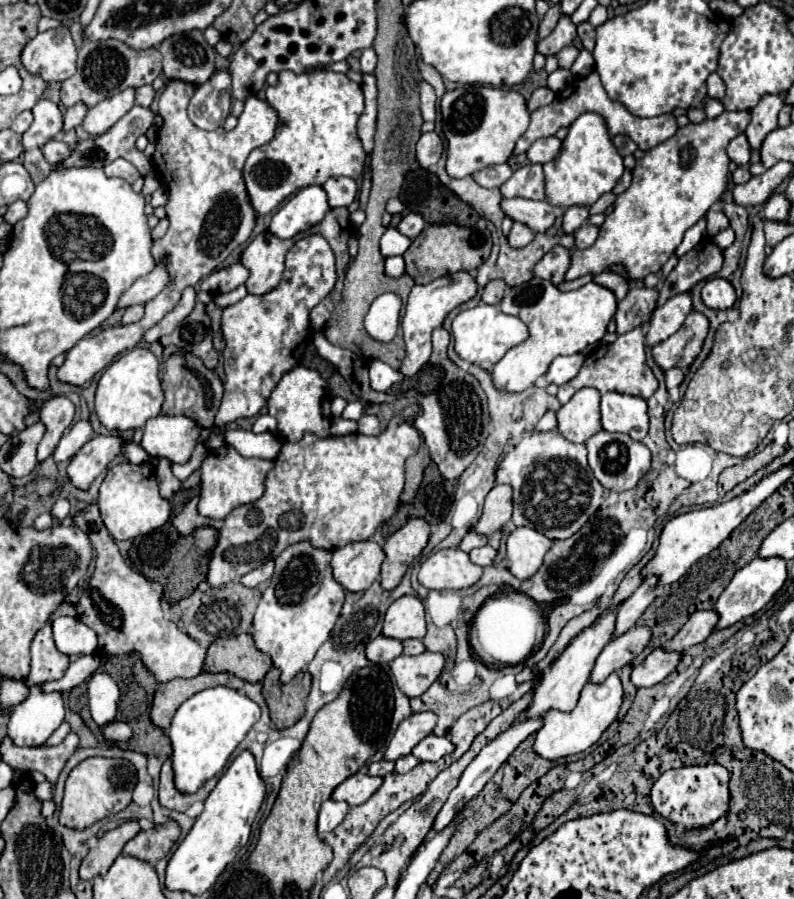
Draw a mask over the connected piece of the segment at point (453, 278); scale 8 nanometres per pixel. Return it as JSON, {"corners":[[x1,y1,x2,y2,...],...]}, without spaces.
{"corners":[[458,271,452,275,444,275,428,285,412,287,408,303,406,303,406,313,402,317,402,331,404,331,404,341,406,341,406,357,400,367,402,375,412,377,422,369,422,365,430,359,430,353,432,353,432,345,430,345,432,331,442,325,442,321,452,309,470,301,476,293,478,293,478,283,468,271]]}

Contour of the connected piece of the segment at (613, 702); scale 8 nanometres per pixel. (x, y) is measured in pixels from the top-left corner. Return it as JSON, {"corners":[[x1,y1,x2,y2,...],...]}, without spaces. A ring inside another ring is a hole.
{"corners":[[612,673,604,683,598,683,598,685,588,683,580,693,580,699,578,699,578,705,574,707,574,711,562,713,562,711,552,709,552,711,544,713,544,717,542,717,544,725,536,733,534,751,548,761,586,751,590,745,594,745,600,739,600,735,616,719,620,705,622,705,622,685,620,685,620,679,616,673]]}

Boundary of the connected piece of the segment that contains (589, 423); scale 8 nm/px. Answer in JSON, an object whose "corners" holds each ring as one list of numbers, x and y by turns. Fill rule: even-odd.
{"corners":[[592,387,580,389,562,409,556,413,558,431,572,443,586,443,596,435,600,425,600,393]]}

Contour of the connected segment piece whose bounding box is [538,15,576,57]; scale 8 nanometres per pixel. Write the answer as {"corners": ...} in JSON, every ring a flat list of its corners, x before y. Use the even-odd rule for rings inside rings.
{"corners":[[562,15,560,21,558,21,558,25,554,27,554,31,546,39,542,39,538,43,538,51,542,55,546,55,546,57,548,55,556,55,562,47,572,45,574,37,576,37,576,25,572,25,572,21,570,21,568,15]]}

